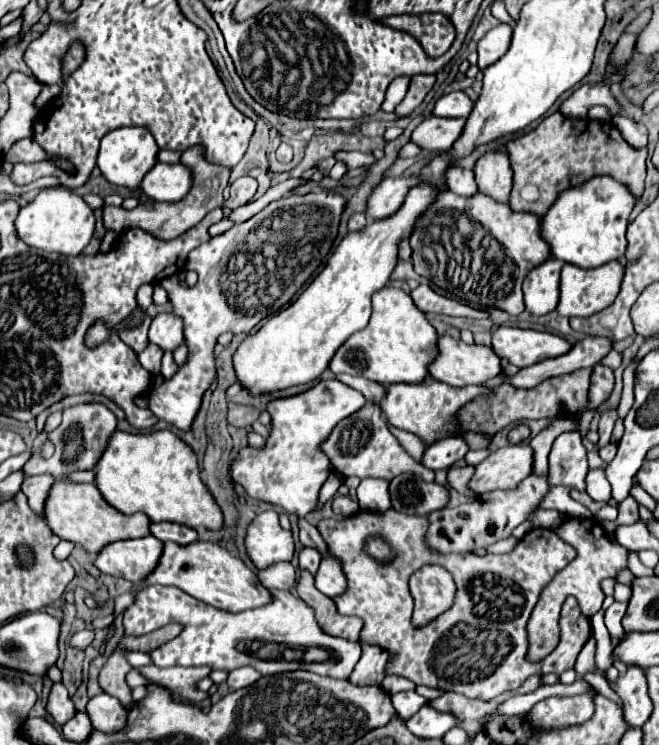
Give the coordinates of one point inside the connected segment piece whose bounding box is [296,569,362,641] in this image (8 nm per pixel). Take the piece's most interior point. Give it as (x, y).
(327, 615)

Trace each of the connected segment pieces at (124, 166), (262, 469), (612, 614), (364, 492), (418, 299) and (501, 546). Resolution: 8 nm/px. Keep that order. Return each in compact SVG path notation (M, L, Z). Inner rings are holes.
M120 127L102 139L100 153L98 153L98 167L110 183L128 187L132 191L140 191L144 175L158 163L158 151L160 151L160 147L156 145L156 141L148 129Z
M320 379L304 393L270 401L268 413L272 421L268 439L260 449L248 445L238 451L232 463L232 479L240 483L250 497L304 517L316 507L320 487L332 471L330 459L320 449L322 441L328 439L342 419L358 411L364 403L366 399L362 393L336 379Z
M614 601L614 603L606 609L604 623L606 623L606 627L608 627L612 639L622 639L622 635L626 635L624 627L620 625L624 613L626 613L626 603L618 603L618 601Z
M362 479L362 483L358 485L358 503L362 511L386 511L390 507L388 481Z
M418 285L410 293L410 297L414 299L416 307L424 313L440 313L440 315L452 315L452 317L488 317L488 313L484 313L484 311L472 309L464 303L438 295L428 285Z
M511 536L507 539L496 542L494 545L491 545L490 547L487 547L487 551L488 553L491 553L491 554L508 553L515 548L517 543L518 543L518 540L515 537Z

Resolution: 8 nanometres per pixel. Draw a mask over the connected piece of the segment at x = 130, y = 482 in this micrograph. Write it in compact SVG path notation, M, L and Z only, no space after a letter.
M116 431L114 437L110 437L110 445L102 453L98 465L96 465L96 487L104 495L104 499L116 507L120 513L146 513L154 523L158 521L170 521L180 523L192 529L206 527L210 531L220 531L224 525L224 515L220 505L216 503L214 495L208 491L208 487L200 479L198 461L194 451L186 441L182 441L172 431L154 431L148 435L132 435L124 431Z

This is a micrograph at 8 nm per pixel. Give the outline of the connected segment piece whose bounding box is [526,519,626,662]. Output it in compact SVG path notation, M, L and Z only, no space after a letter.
M568 519L556 529L558 537L562 537L566 543L570 543L578 555L574 557L572 563L568 563L552 581L546 585L546 589L540 593L540 599L528 619L526 629L528 632L528 660L538 662L547 654L551 653L559 642L560 627L559 619L562 601L568 596L574 596L578 605L586 615L592 617L596 614L603 604L605 595L601 589L601 582L604 577L616 577L618 569L626 567L626 549L618 543L612 543L602 525L596 519Z

